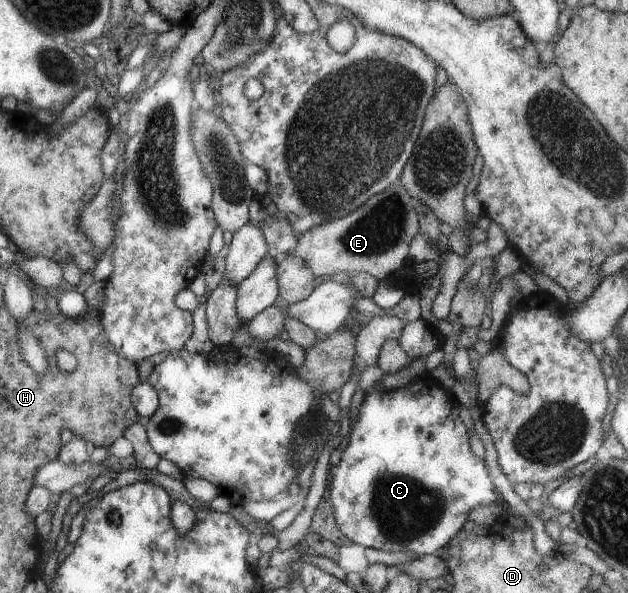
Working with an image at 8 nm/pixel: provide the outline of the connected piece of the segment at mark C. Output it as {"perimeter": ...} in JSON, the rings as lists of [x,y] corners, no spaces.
{"perimeter":[[[418,377],[410,383],[397,389],[369,388],[364,396],[357,417],[352,421],[352,430],[350,430],[350,441],[341,455],[341,462],[338,463],[332,471],[330,482],[330,498],[335,508],[334,516],[338,528],[342,534],[358,542],[365,547],[378,548],[378,550],[387,550],[388,552],[411,553],[413,556],[433,554],[438,549],[443,549],[453,536],[458,534],[464,522],[468,518],[468,512],[478,506],[490,506],[490,504],[504,503],[501,493],[497,491],[492,483],[492,478],[484,465],[484,460],[474,455],[470,449],[470,433],[462,422],[459,415],[459,408],[446,388],[438,386],[430,387],[427,377]]]}

